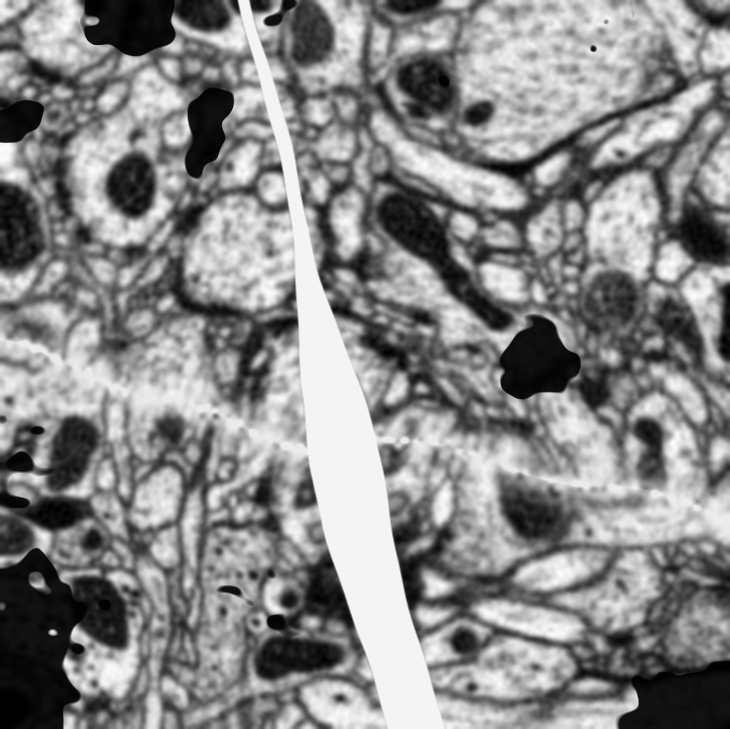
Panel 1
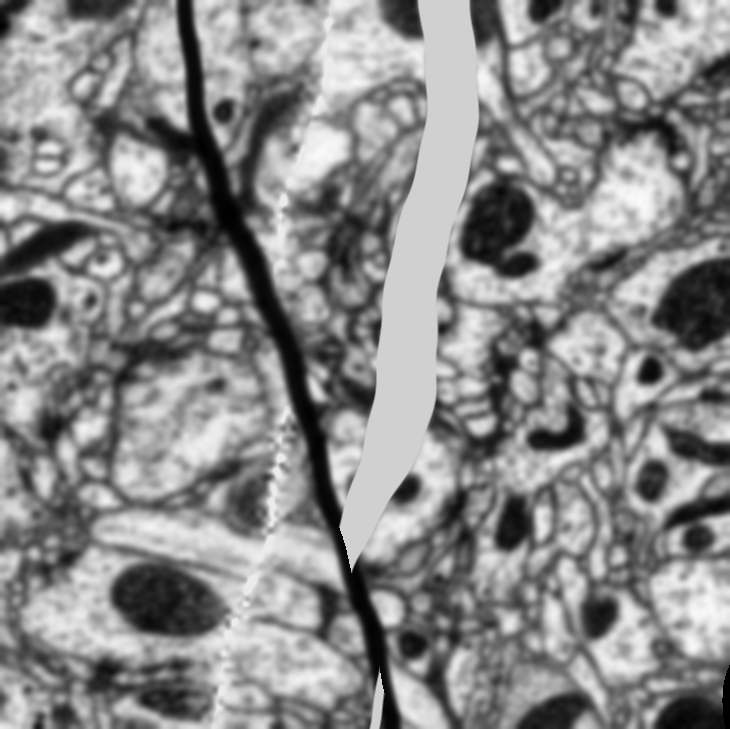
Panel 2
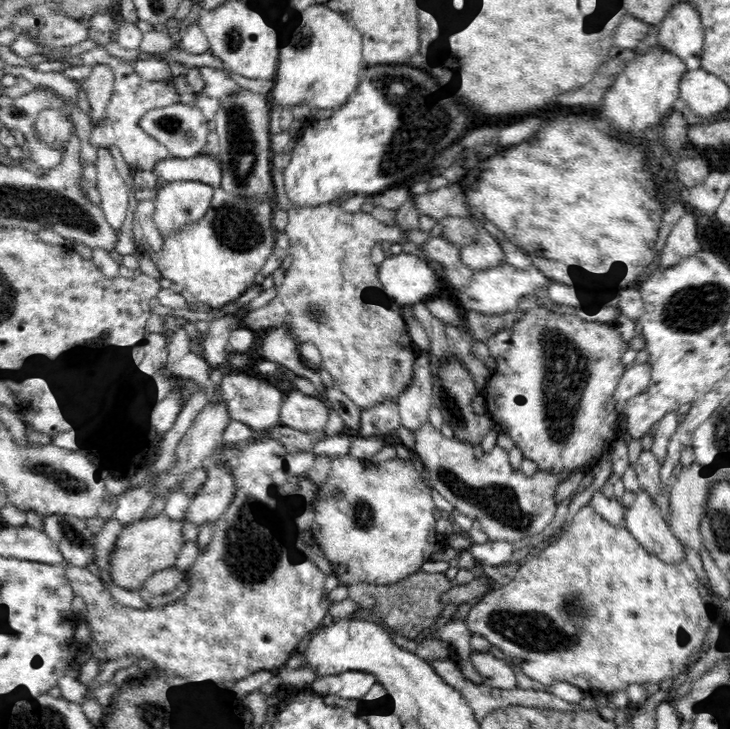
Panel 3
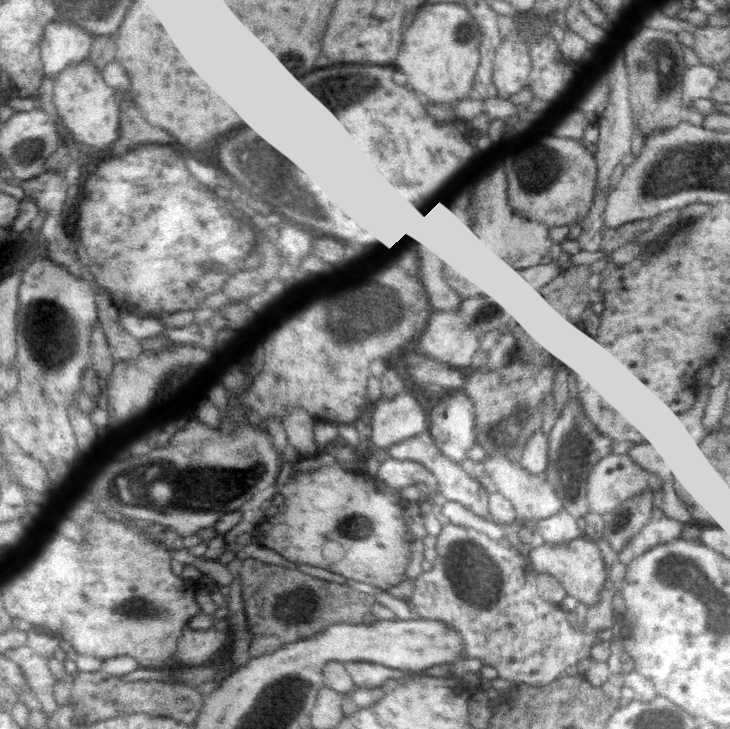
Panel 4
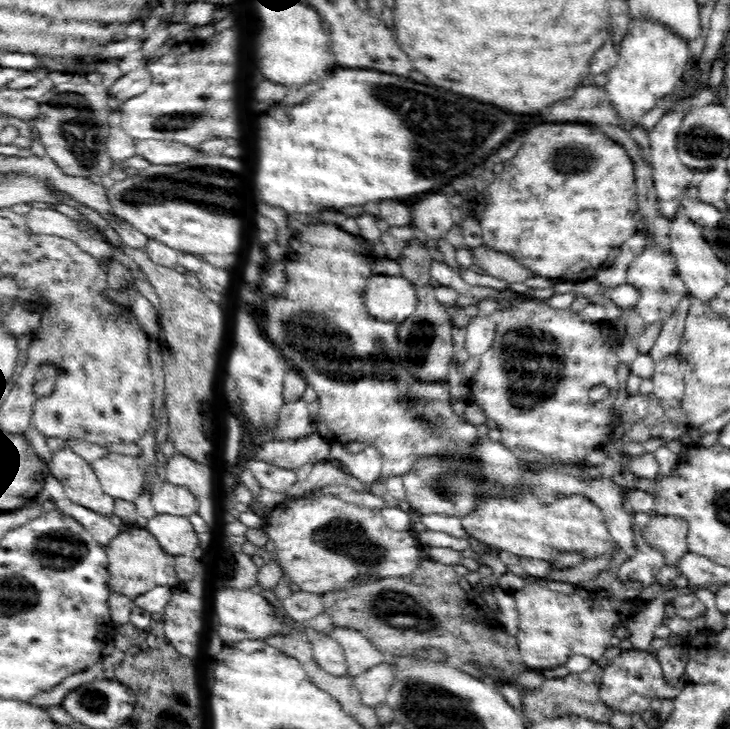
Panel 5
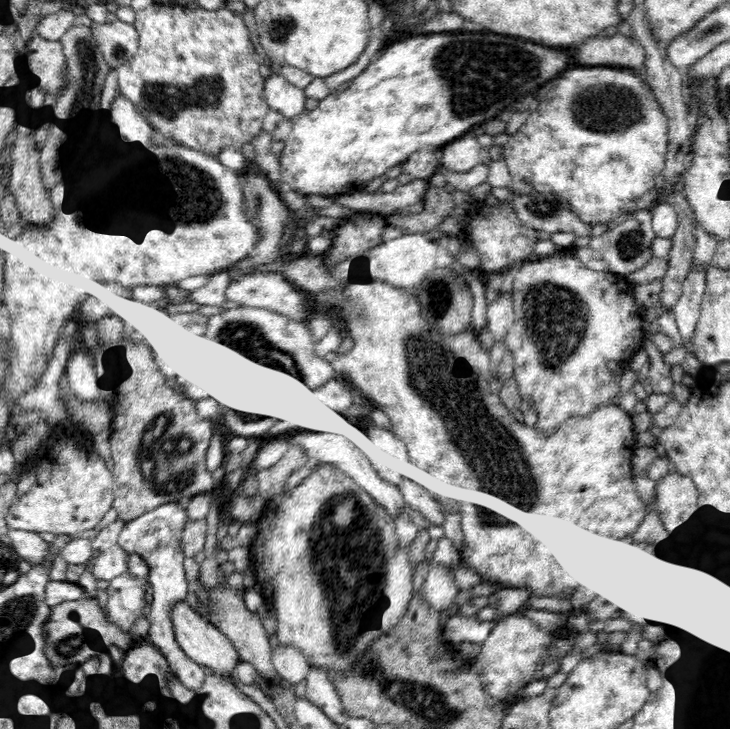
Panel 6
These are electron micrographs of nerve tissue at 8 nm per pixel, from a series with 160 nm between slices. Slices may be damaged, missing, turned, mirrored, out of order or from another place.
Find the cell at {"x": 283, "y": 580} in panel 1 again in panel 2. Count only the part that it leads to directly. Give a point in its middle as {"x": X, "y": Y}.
{"x": 388, "y": 613}

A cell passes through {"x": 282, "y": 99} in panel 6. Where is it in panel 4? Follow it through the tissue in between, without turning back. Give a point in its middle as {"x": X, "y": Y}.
{"x": 511, "y": 69}

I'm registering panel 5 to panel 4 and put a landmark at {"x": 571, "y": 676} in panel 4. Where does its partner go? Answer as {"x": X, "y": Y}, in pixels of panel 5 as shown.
{"x": 167, "y": 648}

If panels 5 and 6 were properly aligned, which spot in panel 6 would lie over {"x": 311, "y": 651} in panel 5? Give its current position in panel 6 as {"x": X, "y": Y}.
{"x": 294, "y": 718}

